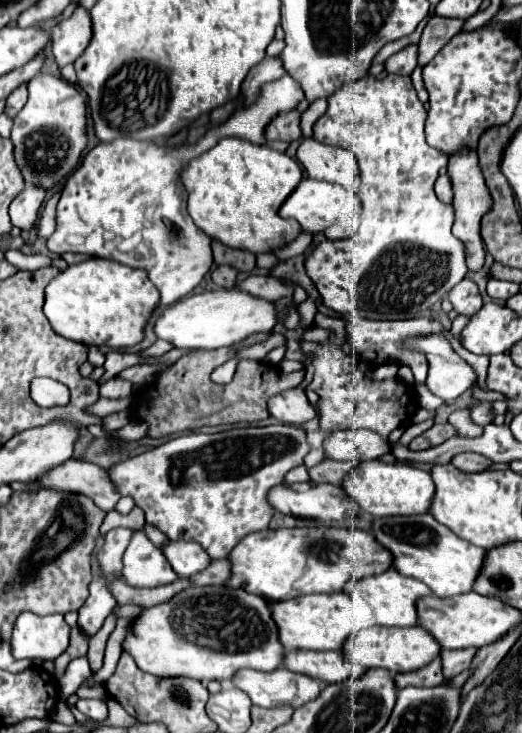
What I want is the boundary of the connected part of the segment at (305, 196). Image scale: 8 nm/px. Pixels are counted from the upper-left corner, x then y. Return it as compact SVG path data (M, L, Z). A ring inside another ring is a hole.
M305 177L285 199L279 215L285 219L295 219L307 233L325 231L335 223L333 209L339 207L343 199L343 188L341 185Z

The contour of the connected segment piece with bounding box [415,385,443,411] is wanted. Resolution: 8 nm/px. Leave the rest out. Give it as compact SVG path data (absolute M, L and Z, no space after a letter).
M415 385L415 389L417 389L417 395L419 395L419 403L421 403L421 407L423 409L429 409L429 411L435 411L437 407L441 407L441 399L439 397L435 397L433 393L429 393L427 391L427 387L425 385Z

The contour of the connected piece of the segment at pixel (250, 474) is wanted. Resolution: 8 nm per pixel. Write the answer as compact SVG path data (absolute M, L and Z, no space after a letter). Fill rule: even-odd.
M281 423L231 429L223 433L189 433L113 465L109 469L109 477L115 481L121 495L131 495L135 505L145 511L147 523L163 531L171 541L195 541L211 559L227 559L243 537L269 527L269 521L275 515L275 509L267 499L269 489L283 483L289 469L303 465L303 457L309 449L303 429Z

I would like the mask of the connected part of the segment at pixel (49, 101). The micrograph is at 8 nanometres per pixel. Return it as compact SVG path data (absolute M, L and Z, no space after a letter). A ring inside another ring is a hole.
M47 73L35 75L27 83L27 89L29 89L29 99L15 117L15 125L11 131L11 141L15 145L15 161L27 183L35 183L41 185L43 189L51 189L63 185L67 175L77 167L83 149L87 147L87 139L85 139L87 105L75 85ZM43 131L55 131L57 139L65 139L65 141L33 141L35 135Z

